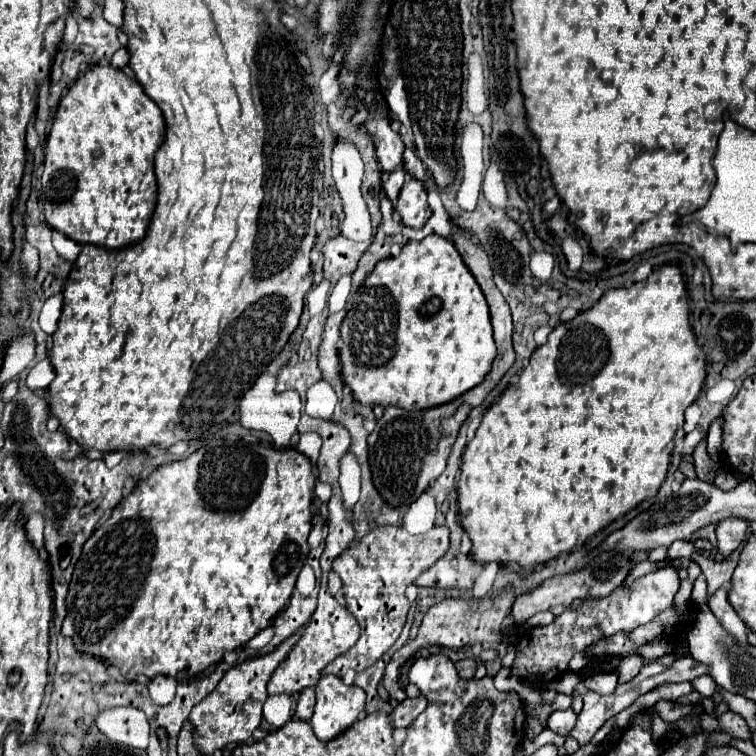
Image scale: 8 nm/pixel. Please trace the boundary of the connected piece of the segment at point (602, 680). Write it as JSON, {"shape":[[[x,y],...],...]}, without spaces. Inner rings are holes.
{"shape":[[[611,671],[611,673],[599,673],[593,677],[587,677],[585,685],[587,685],[587,689],[591,689],[599,695],[611,695],[617,685],[617,673]]]}

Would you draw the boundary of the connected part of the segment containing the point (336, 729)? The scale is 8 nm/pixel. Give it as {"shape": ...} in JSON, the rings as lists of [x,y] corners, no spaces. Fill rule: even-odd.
{"shape":[[[323,675],[315,685],[317,705],[311,727],[321,741],[329,741],[351,727],[365,709],[365,691],[357,685],[345,685],[335,675]]]}

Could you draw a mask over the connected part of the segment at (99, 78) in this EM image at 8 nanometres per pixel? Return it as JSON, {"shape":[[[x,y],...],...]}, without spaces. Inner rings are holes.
{"shape":[[[91,65],[61,97],[47,135],[41,179],[41,203],[47,223],[77,243],[95,243],[105,249],[127,247],[143,239],[157,203],[153,155],[163,143],[163,135],[163,115],[135,79],[111,65]]]}

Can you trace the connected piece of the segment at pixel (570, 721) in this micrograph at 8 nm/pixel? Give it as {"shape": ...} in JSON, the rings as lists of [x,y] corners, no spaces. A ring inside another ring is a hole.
{"shape":[[[555,711],[551,713],[549,717],[549,729],[557,735],[563,735],[567,737],[571,733],[571,729],[575,727],[575,721],[577,721],[577,715],[573,711]]]}

